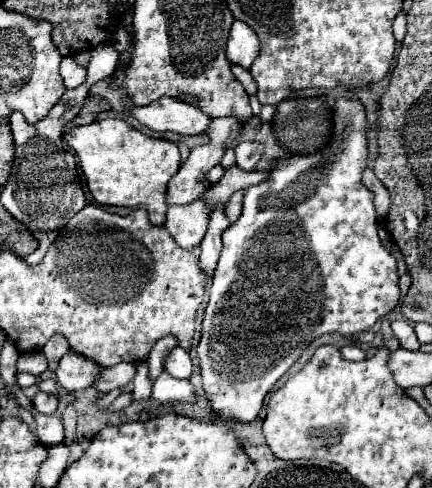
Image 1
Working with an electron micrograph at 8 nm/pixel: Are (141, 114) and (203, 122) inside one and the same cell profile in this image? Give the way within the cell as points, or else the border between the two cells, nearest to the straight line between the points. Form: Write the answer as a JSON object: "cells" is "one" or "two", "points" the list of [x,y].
{"cells":"one","points":[[166,112]]}

